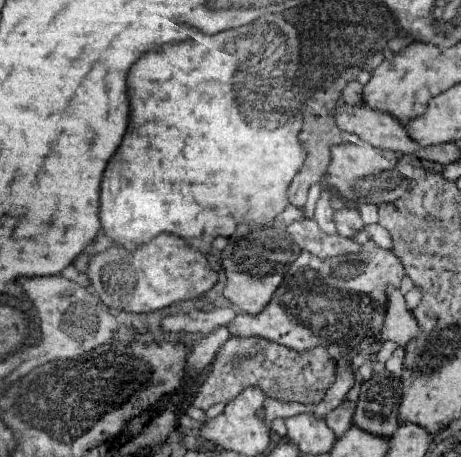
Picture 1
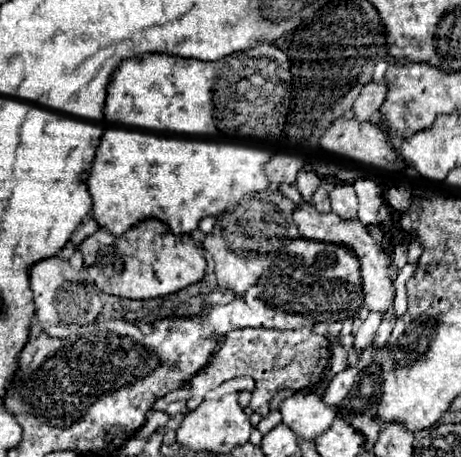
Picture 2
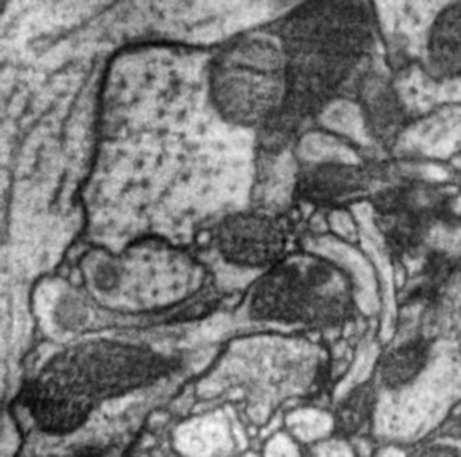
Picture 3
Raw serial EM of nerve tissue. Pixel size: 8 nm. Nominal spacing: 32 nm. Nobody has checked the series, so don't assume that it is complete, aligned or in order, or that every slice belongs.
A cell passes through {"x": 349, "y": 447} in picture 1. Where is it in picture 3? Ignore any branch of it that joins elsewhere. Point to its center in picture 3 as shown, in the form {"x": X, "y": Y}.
{"x": 335, "y": 456}

